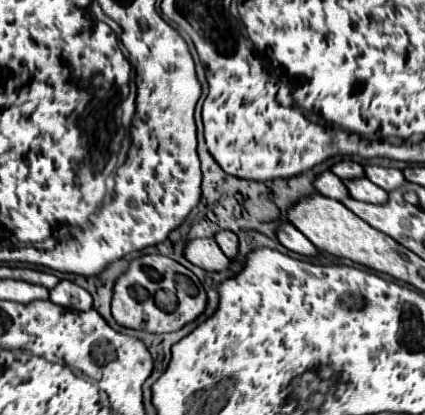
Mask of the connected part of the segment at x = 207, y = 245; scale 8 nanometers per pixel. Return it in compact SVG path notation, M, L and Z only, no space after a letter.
M193 239L185 247L185 257L193 265L197 265L197 267L209 271L209 273L227 271L231 267L231 259L227 259L223 255L223 251L215 243L215 239Z

